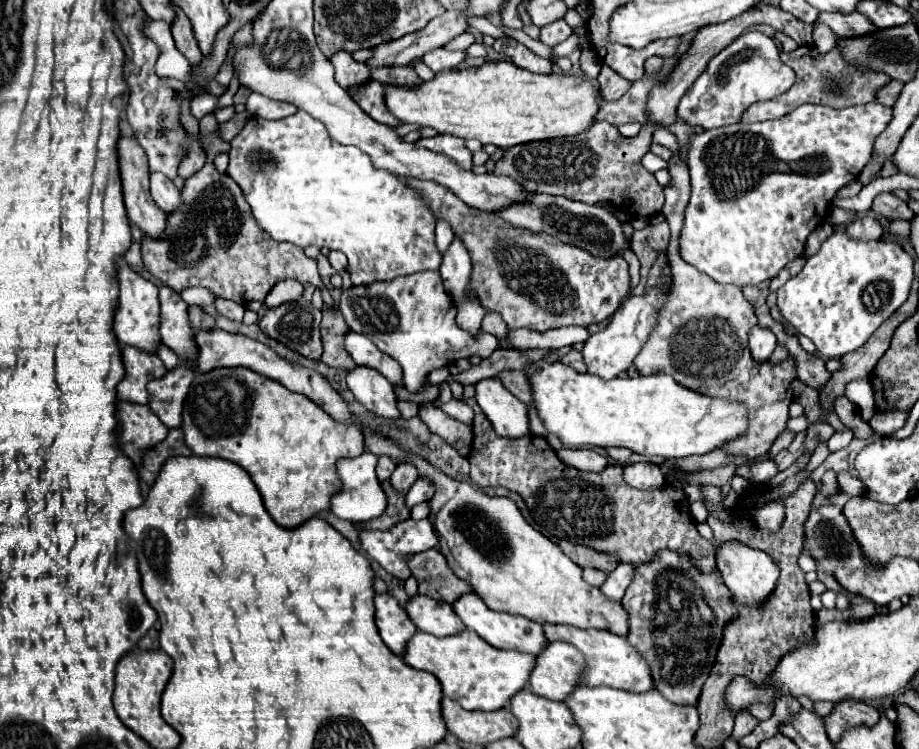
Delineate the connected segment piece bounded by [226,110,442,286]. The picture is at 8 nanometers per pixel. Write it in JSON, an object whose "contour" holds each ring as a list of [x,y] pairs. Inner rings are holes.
{"contour":[[[298,110],[296,114],[282,118],[282,120],[264,120],[260,116],[251,116],[246,122],[246,126],[242,128],[242,132],[230,142],[230,164],[226,174],[242,188],[246,202],[252,208],[252,216],[256,218],[258,226],[274,240],[284,240],[284,242],[292,242],[300,248],[306,246],[328,246],[330,250],[342,250],[348,256],[348,274],[352,284],[360,286],[360,284],[372,284],[374,280],[390,280],[396,276],[404,276],[404,274],[414,274],[414,272],[422,272],[422,270],[438,270],[442,256],[434,246],[434,226],[436,220],[430,212],[430,208],[422,202],[420,194],[416,194],[412,188],[408,188],[398,176],[388,174],[384,170],[376,170],[368,158],[368,154],[364,154],[362,150],[358,150],[356,146],[342,146],[338,142],[334,142],[324,124],[320,124],[318,120],[314,120],[310,114]]]}

